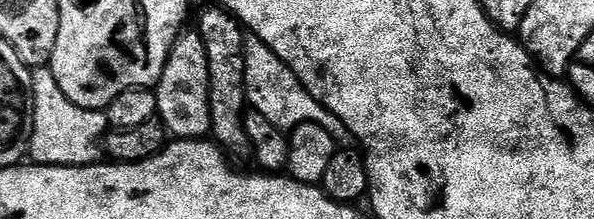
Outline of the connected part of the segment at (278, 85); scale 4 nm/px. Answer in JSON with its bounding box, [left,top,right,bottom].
[246,35,355,147]

